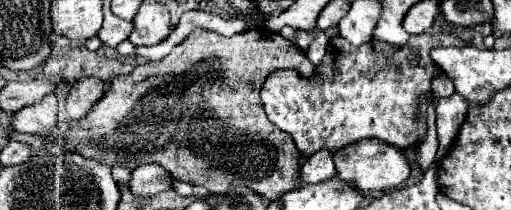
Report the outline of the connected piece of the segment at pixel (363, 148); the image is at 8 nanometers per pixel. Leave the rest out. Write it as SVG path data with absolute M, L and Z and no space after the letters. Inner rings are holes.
M362 139L362 141L356 141L356 143L346 145L344 149L336 151L334 165L336 165L338 177L358 185L358 189L362 193L388 191L388 189L402 185L410 177L410 163L404 155L404 149L400 149L396 145L388 145L384 141L376 141L376 139Z

